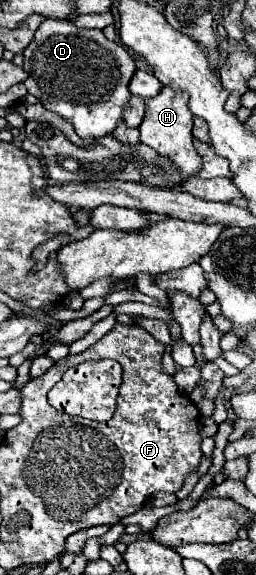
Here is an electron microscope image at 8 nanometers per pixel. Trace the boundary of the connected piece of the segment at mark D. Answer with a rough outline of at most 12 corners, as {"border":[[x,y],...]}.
{"border":[[44,20],[26,90],[80,138],[116,130],[136,72],[102,30]]}

